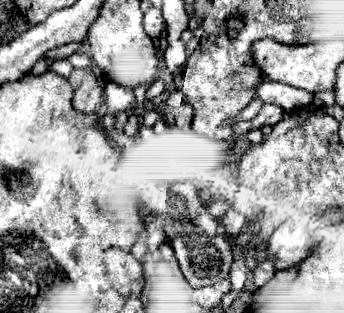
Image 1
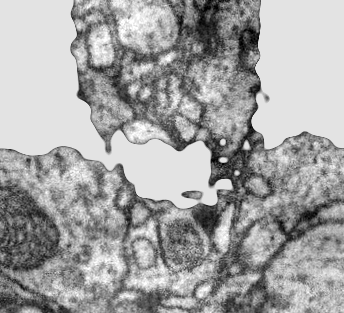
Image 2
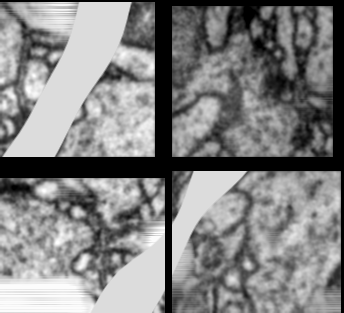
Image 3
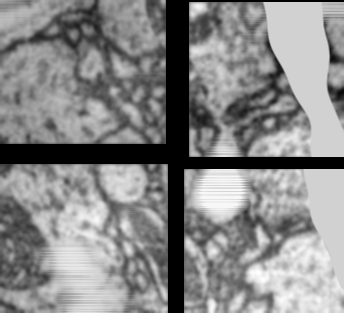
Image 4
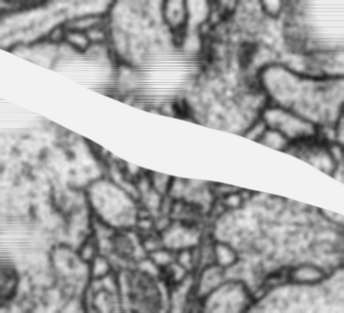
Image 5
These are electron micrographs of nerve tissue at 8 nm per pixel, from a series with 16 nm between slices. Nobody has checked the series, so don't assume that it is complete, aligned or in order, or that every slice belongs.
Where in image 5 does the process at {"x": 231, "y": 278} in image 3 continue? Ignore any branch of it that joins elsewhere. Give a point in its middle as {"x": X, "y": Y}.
{"x": 101, "y": 268}

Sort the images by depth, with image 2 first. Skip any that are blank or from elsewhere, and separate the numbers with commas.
2, 3, 5, 1, 4

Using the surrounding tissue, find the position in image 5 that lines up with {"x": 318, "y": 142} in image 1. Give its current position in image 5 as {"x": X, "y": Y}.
{"x": 298, "y": 209}

